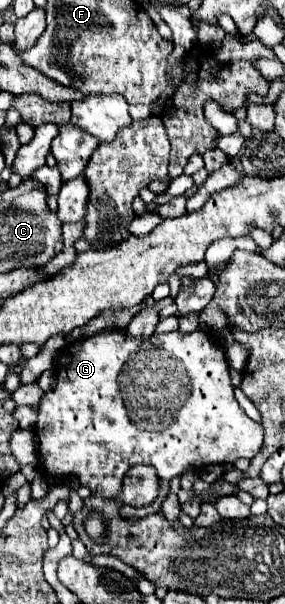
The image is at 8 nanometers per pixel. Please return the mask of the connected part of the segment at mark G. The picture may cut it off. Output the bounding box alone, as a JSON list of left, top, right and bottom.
[34,330,262,516]

